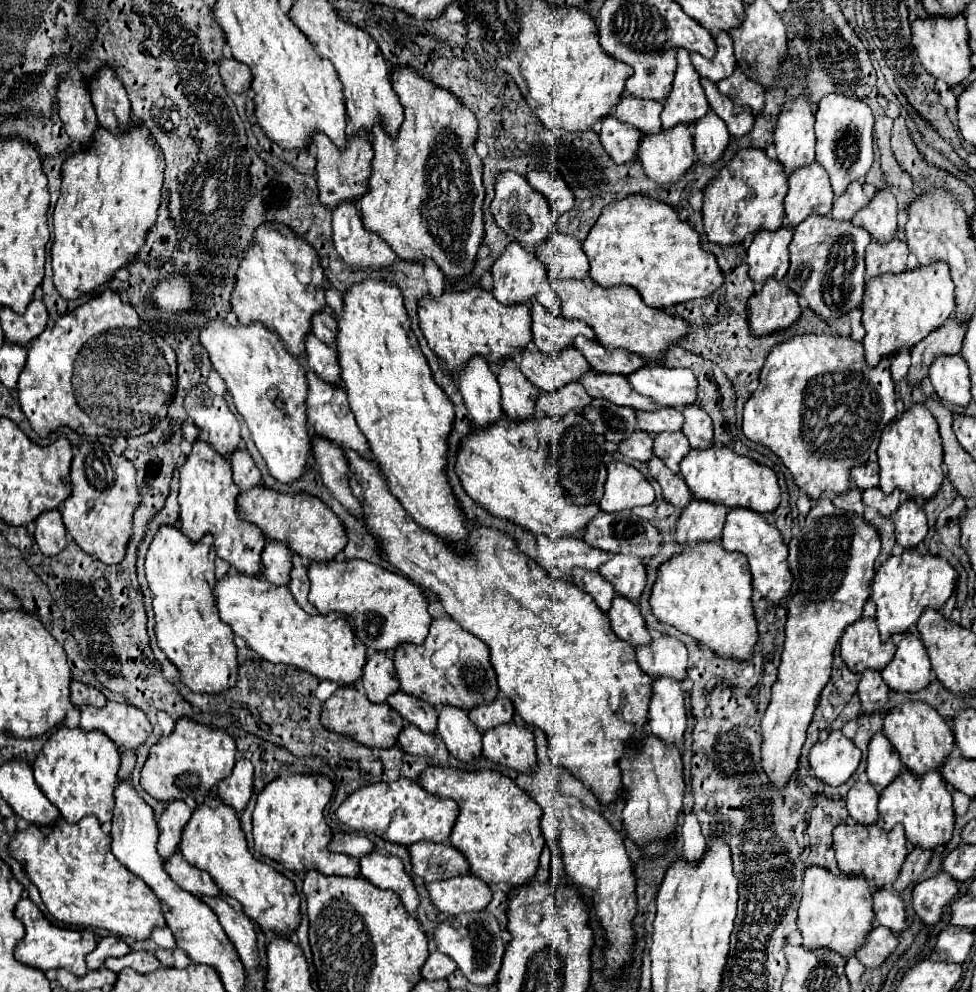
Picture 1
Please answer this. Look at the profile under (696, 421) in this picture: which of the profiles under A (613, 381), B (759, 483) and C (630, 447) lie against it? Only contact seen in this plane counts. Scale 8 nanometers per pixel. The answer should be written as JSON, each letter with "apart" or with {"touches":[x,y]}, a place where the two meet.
{"A":"apart","B":{"touches":[704,448]},"C":"apart"}

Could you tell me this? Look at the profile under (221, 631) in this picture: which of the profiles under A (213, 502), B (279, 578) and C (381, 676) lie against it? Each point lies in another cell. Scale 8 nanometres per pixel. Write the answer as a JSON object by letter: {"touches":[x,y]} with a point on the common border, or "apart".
{"A":{"touches":[199,539]},"B":"apart","C":"apart"}

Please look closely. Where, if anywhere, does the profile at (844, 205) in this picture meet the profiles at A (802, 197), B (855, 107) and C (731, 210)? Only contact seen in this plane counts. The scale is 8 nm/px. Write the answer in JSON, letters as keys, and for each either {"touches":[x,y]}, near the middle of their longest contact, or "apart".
{"A":{"touches":[832,206]},"B":{"touches":[848,186]},"C":"apart"}

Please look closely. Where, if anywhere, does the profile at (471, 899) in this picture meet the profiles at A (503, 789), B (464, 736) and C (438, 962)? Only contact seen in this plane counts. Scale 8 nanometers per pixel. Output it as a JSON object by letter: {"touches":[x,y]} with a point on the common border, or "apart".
{"A":{"touches":[480,878]},"B":"apart","C":"apart"}

